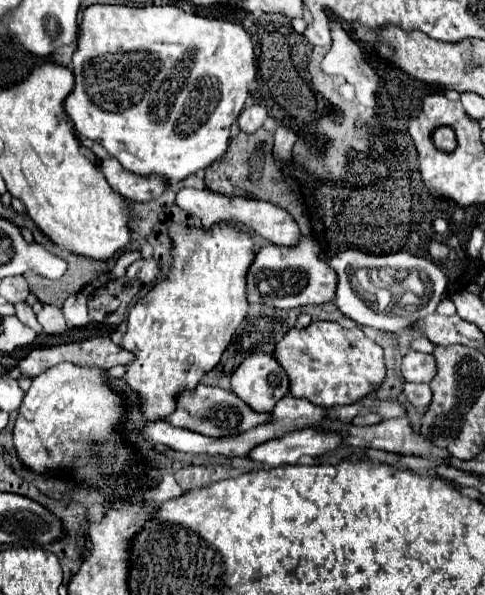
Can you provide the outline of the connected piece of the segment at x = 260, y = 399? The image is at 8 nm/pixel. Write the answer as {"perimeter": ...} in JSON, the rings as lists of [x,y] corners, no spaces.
{"perimeter":[[[252,353],[248,355],[240,367],[232,373],[232,391],[254,411],[270,413],[276,405],[276,401],[284,395],[288,395],[288,375],[278,365],[278,361],[270,353]]]}

